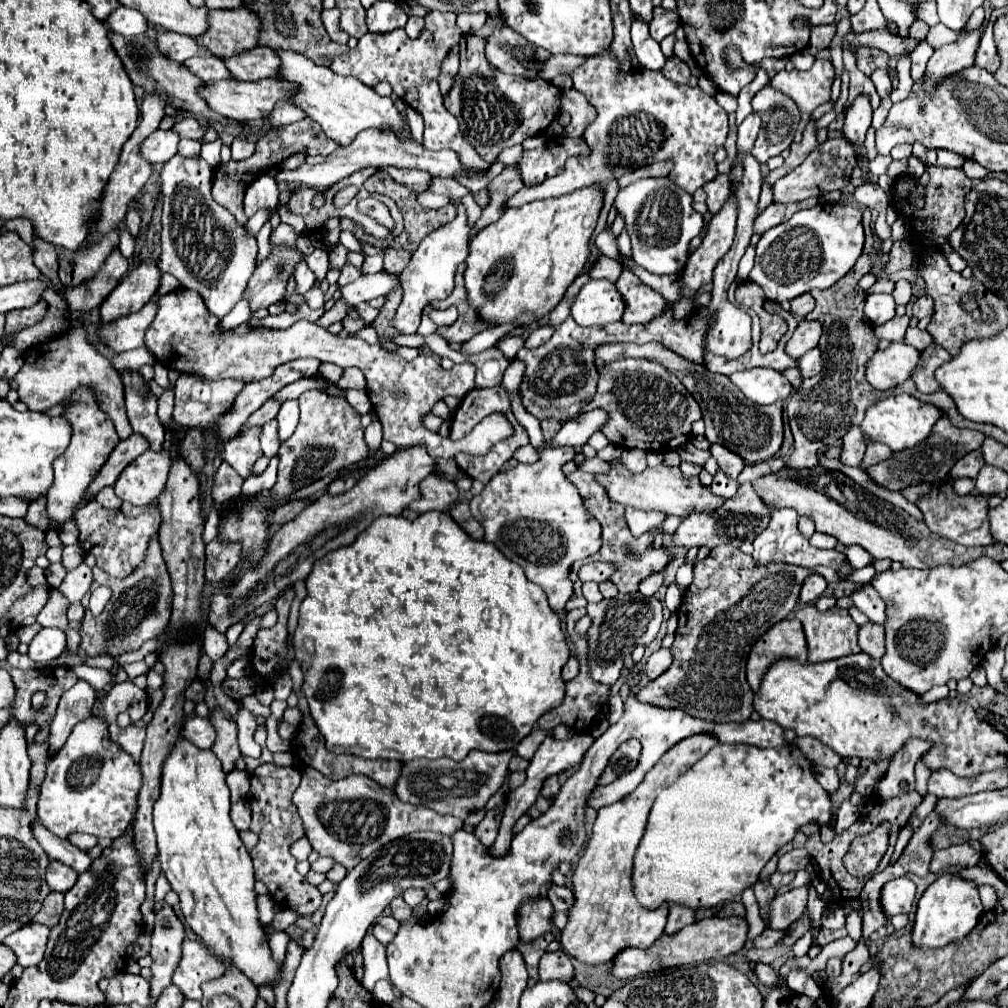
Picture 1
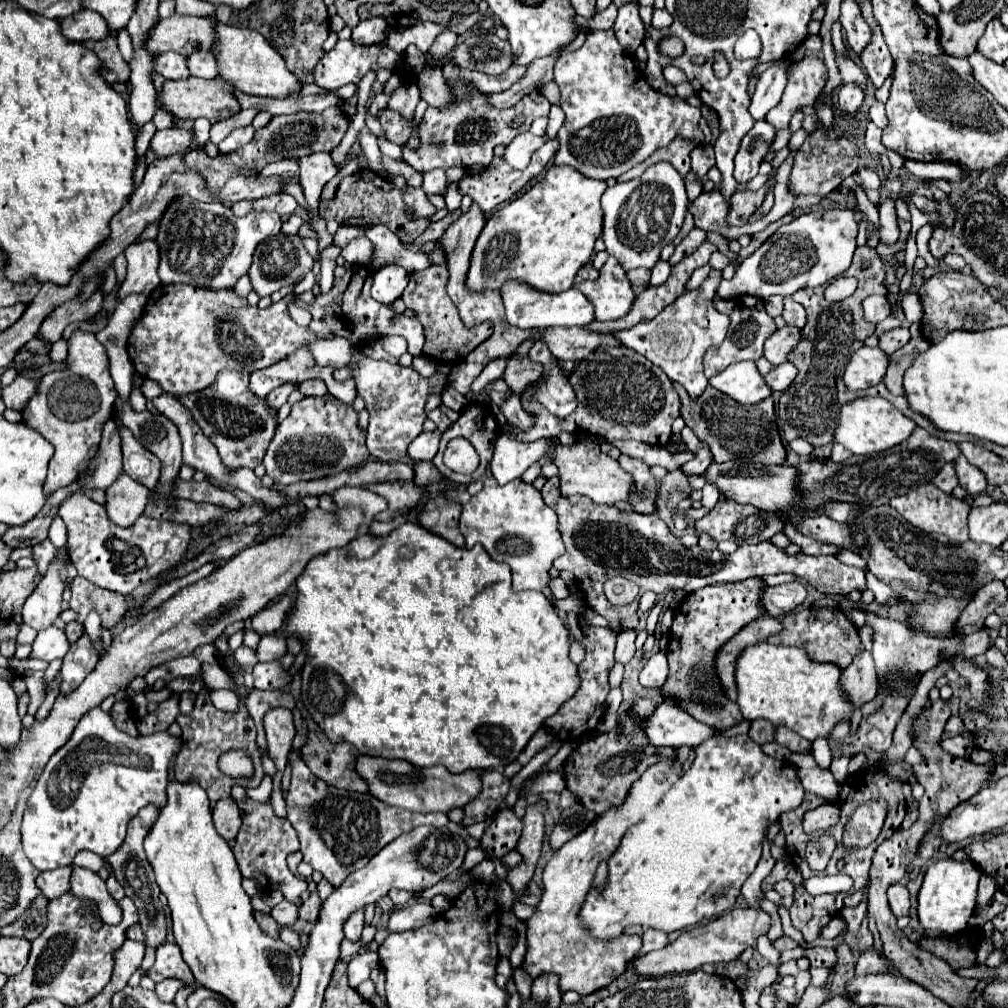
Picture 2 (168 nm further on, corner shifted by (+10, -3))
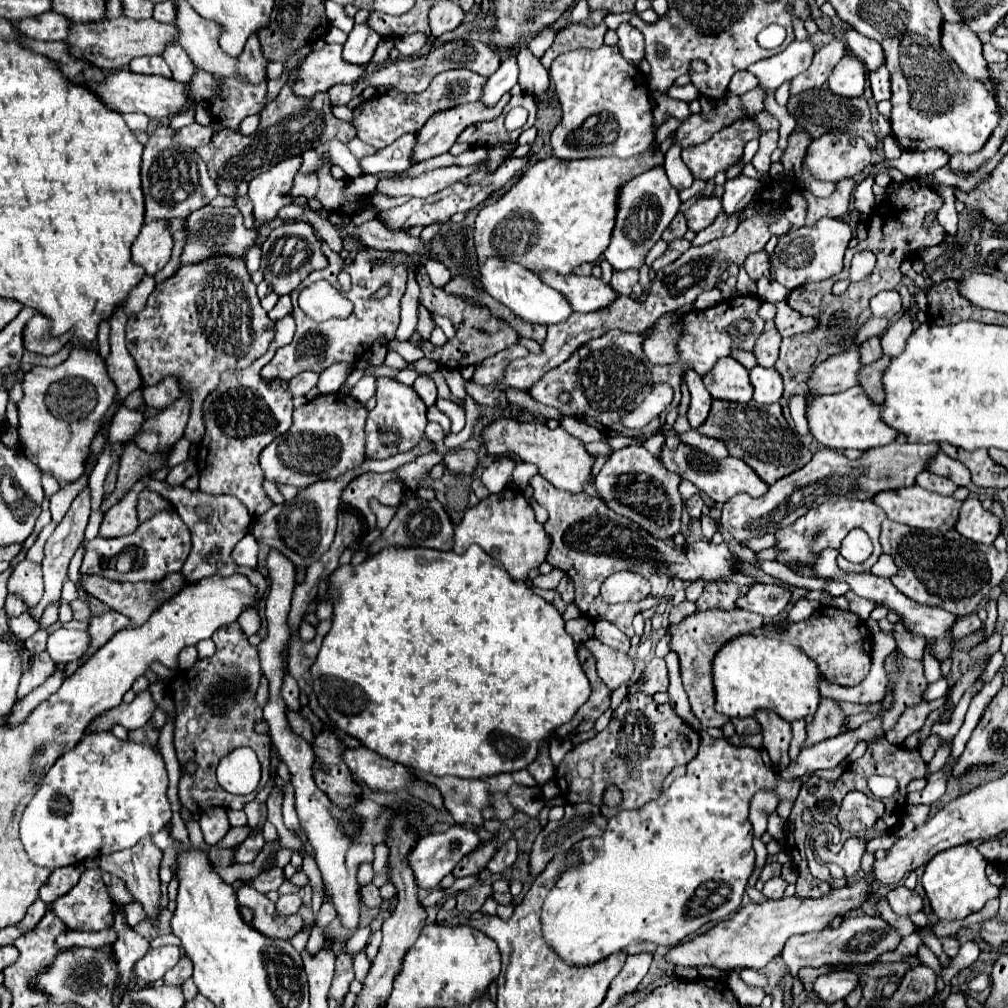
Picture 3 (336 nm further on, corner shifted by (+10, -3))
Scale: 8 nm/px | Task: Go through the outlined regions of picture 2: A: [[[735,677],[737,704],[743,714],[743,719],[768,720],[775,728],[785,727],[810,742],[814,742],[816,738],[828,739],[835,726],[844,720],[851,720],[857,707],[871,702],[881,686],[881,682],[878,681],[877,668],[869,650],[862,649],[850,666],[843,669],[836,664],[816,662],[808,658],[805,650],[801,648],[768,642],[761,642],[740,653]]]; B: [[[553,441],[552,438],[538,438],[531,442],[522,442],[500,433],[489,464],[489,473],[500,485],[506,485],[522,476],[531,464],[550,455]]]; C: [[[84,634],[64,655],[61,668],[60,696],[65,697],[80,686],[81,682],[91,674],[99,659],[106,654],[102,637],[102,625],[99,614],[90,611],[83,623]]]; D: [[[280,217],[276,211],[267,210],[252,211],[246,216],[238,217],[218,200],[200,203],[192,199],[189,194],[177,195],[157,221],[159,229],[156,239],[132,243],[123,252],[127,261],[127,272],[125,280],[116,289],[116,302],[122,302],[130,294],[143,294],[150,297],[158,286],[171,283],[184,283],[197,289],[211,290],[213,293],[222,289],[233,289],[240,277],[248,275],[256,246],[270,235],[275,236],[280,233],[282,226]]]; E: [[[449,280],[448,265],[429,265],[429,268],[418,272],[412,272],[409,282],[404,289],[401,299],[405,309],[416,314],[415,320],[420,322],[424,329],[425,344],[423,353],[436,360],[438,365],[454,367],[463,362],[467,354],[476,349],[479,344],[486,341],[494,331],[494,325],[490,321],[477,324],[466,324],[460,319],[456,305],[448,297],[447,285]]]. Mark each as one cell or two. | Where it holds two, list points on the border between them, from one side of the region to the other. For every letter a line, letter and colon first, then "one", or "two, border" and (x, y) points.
A: two, border (845, 669), (842, 673), (842, 686), (856, 707)
B: one
C: two, border (84, 633), (87, 635), (99, 658)
D: two, border (155, 240), (159, 255), (156, 272), (161, 284)
E: one

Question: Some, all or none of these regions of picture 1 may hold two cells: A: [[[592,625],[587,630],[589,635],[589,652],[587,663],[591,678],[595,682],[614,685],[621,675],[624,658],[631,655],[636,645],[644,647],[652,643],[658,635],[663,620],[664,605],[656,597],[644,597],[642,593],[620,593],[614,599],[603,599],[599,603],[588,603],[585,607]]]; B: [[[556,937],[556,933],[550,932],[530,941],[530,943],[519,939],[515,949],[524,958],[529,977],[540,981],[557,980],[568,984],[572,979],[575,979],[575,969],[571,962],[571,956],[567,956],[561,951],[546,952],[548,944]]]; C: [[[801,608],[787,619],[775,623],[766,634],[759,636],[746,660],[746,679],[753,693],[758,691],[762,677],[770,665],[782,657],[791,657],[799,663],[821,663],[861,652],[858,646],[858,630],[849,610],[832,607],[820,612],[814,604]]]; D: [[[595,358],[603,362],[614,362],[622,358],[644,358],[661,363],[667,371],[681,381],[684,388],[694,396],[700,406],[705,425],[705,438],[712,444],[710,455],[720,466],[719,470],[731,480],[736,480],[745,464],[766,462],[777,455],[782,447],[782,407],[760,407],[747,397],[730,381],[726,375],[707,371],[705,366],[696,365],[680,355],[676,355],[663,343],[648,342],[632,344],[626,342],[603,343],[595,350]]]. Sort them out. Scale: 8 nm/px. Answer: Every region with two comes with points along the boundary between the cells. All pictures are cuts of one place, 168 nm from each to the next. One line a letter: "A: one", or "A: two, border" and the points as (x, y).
A: one
B: two, border (545, 951), (538, 961), (539, 979)
C: two, border (793, 615), (800, 621), (806, 639), (807, 661)
D: two, border (712, 444), (722, 444), (737, 454), (745, 463)

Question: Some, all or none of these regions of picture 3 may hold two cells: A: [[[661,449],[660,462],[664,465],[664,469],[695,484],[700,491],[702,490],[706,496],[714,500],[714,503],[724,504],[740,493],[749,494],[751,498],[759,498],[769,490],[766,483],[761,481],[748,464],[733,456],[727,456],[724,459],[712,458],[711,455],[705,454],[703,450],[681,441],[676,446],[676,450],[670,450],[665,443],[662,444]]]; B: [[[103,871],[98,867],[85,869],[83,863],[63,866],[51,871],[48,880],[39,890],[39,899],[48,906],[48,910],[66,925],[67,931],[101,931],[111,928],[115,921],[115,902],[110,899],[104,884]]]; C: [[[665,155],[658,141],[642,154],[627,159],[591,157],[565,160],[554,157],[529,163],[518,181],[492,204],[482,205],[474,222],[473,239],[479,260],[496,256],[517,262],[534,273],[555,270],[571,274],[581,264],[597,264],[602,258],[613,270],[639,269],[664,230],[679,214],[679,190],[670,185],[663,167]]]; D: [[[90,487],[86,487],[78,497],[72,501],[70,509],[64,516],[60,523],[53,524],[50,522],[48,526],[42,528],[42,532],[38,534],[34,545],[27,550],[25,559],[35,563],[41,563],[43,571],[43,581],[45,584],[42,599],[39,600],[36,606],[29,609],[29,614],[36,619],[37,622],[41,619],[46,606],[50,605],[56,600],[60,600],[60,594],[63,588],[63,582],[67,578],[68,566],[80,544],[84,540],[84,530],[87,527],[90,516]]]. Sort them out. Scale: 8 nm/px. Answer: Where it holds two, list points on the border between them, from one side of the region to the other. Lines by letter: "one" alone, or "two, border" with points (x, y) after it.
A: one
B: two, border (85, 869), (78, 881), (48, 906)
C: two, border (662, 165), (635, 175), (619, 190), (614, 225), (602, 257)
D: two, border (57, 524), (45, 541), (41, 562)

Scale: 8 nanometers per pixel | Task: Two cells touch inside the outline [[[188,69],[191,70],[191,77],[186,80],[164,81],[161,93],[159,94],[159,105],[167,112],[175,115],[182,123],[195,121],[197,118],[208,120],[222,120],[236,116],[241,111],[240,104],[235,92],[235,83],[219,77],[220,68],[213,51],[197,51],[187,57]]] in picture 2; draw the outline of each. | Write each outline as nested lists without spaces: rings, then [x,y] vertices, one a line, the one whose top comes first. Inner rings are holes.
[[[197,51],[187,57],[188,69],[191,70],[191,77],[214,79],[219,77],[220,68],[213,51]]]
[[[188,77],[186,80],[166,80],[159,94],[158,103],[167,112],[177,116],[182,123],[192,122],[197,118],[220,121],[236,116],[241,111],[236,91],[235,83],[230,83],[221,77],[214,79]]]

